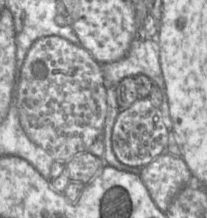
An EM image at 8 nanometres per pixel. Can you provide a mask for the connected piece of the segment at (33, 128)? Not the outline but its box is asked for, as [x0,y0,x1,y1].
[17,36,107,162]

